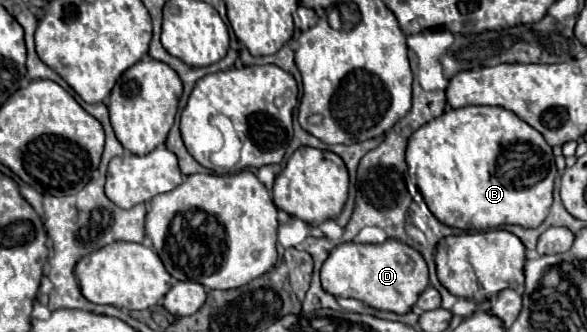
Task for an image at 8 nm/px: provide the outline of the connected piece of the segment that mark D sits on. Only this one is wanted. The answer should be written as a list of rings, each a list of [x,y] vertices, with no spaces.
[[[387,239],[381,245],[341,243],[321,267],[321,285],[335,297],[353,297],[369,307],[407,313],[417,303],[419,295],[429,287],[429,271],[423,255],[397,239]]]

